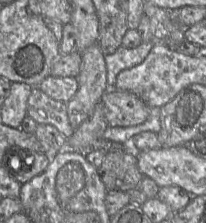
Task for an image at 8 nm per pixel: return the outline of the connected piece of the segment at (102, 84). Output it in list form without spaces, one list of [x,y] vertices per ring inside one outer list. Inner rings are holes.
[[[97,43],[81,52],[81,64],[76,76],[78,89],[66,103],[69,123],[76,129],[94,111],[109,90],[105,55]]]

